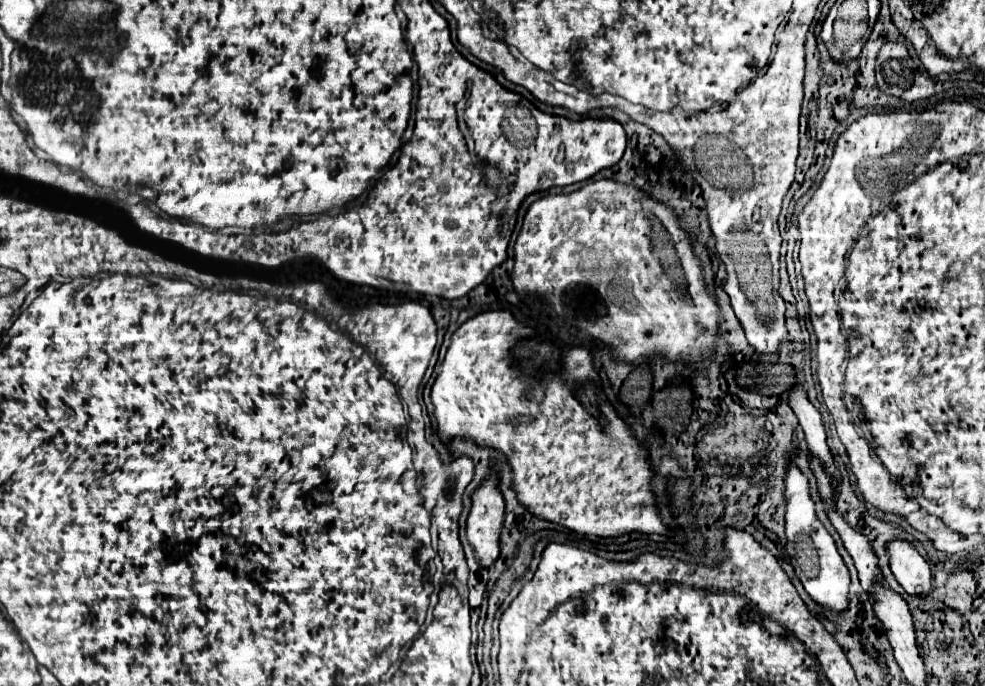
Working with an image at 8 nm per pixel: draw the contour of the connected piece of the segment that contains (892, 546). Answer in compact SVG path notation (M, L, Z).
M891 539L885 545L885 551L895 579L909 595L927 595L931 591L933 573L913 543L905 539Z

